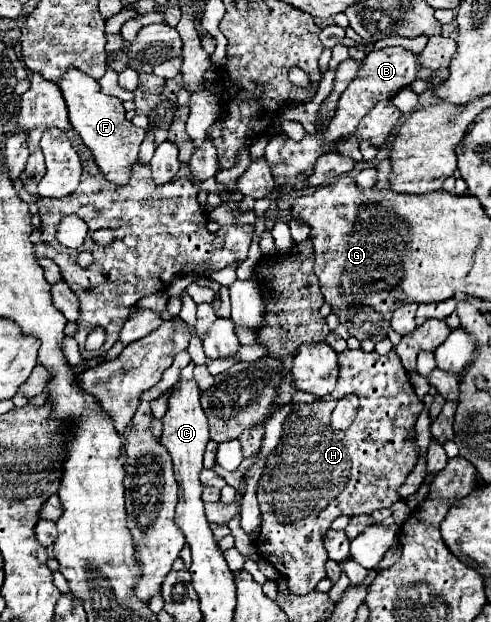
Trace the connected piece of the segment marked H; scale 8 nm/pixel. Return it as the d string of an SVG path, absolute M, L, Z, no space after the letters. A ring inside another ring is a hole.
M344 350L340 352L338 360L340 374L334 392L316 404L302 404L286 418L282 438L266 458L266 466L256 490L262 512L256 550L288 580L290 592L298 596L312 592L316 584L326 578L324 564L328 554L324 548L324 536L330 524L342 514L372 514L378 508L390 508L402 500L398 488L404 484L418 460L414 424L418 414L424 410L424 402L416 396L408 372L404 370L396 352L392 350L386 356L380 356L378 352ZM342 394L356 394L360 398L360 410L348 430L334 430L330 426L330 414Z

